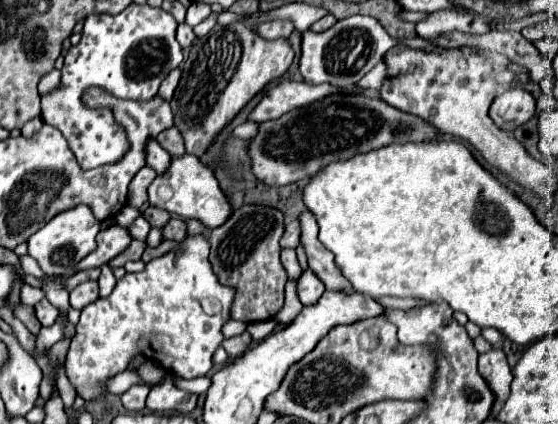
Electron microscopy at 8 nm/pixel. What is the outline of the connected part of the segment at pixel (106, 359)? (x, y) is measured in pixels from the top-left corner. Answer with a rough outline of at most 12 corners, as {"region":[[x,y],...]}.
{"region":[[205,235],[127,273],[81,311],[77,395],[135,355],[203,377],[233,293]]}

